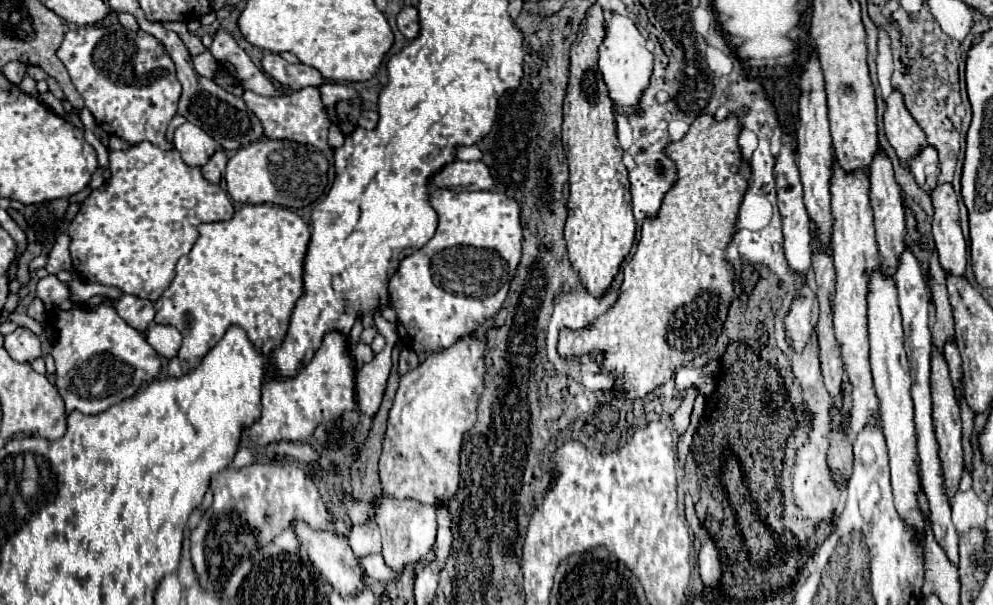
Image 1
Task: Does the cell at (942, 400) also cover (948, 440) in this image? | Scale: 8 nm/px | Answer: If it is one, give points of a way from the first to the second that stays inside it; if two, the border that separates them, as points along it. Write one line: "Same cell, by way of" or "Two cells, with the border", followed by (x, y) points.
Same cell, by way of (949, 439)

